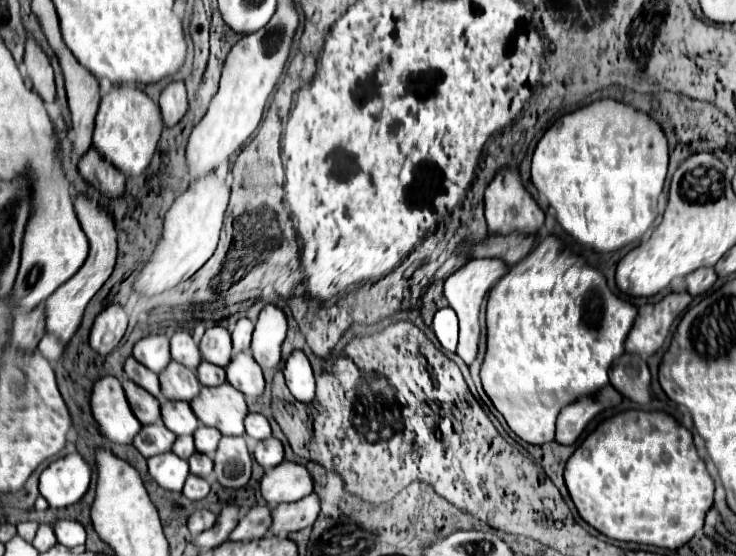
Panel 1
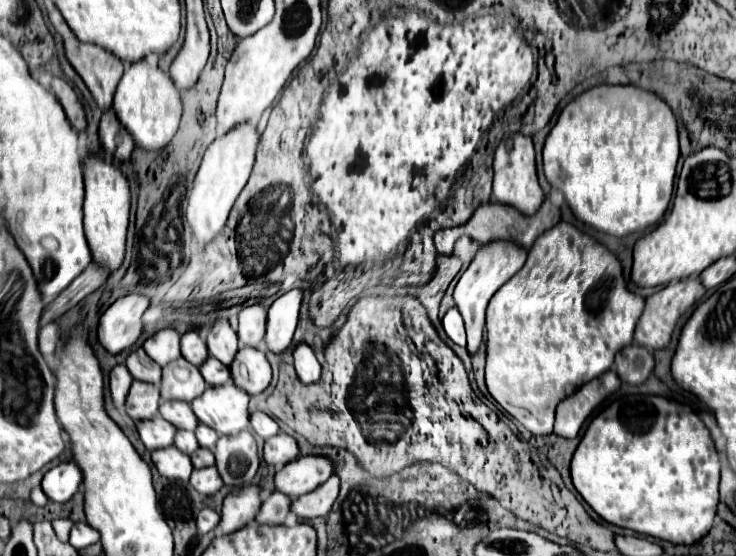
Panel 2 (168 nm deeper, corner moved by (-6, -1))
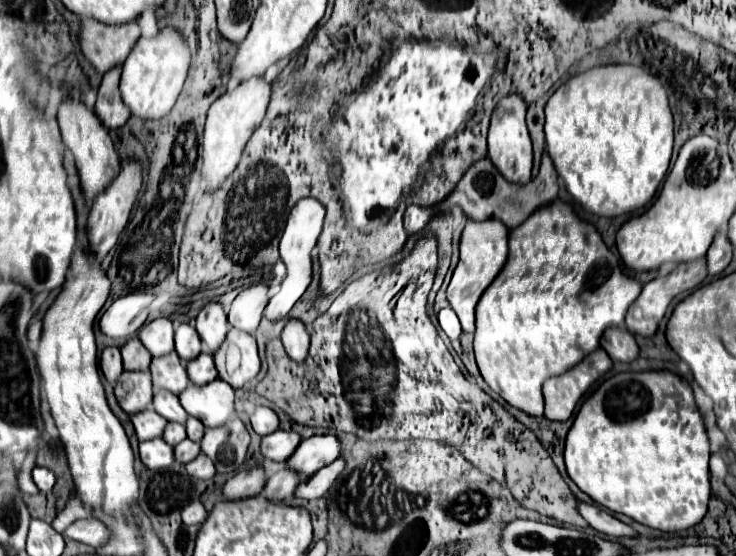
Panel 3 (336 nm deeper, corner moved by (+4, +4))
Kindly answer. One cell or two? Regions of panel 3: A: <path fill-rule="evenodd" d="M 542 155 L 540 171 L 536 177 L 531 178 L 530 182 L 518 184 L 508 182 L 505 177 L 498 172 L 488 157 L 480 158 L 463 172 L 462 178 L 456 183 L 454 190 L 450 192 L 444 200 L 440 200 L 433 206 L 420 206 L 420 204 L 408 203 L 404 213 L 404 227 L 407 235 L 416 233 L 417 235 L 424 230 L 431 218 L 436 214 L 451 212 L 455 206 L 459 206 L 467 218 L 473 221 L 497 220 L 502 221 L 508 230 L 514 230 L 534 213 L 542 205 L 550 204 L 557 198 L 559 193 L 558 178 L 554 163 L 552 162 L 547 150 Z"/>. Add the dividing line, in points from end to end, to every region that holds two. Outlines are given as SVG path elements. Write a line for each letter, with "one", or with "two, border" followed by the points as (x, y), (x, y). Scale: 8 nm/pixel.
A: one

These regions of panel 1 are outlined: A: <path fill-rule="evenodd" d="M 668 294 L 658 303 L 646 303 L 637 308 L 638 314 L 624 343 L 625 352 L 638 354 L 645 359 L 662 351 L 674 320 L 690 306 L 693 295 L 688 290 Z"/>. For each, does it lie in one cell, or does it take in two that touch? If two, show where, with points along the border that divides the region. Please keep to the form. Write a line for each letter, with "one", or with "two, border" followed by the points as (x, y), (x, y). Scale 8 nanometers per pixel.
A: one

